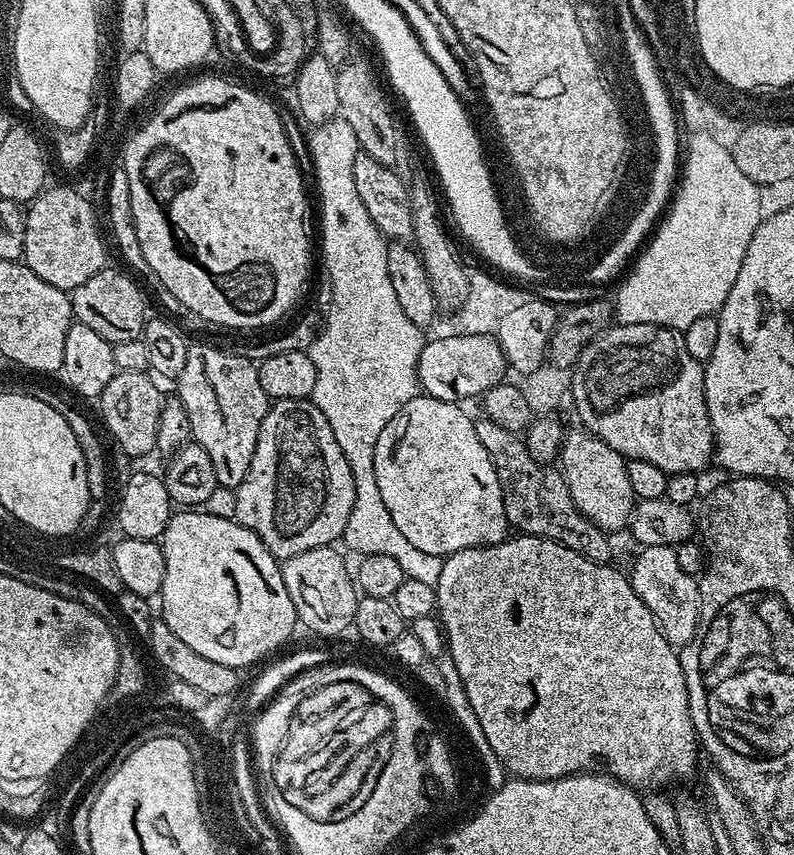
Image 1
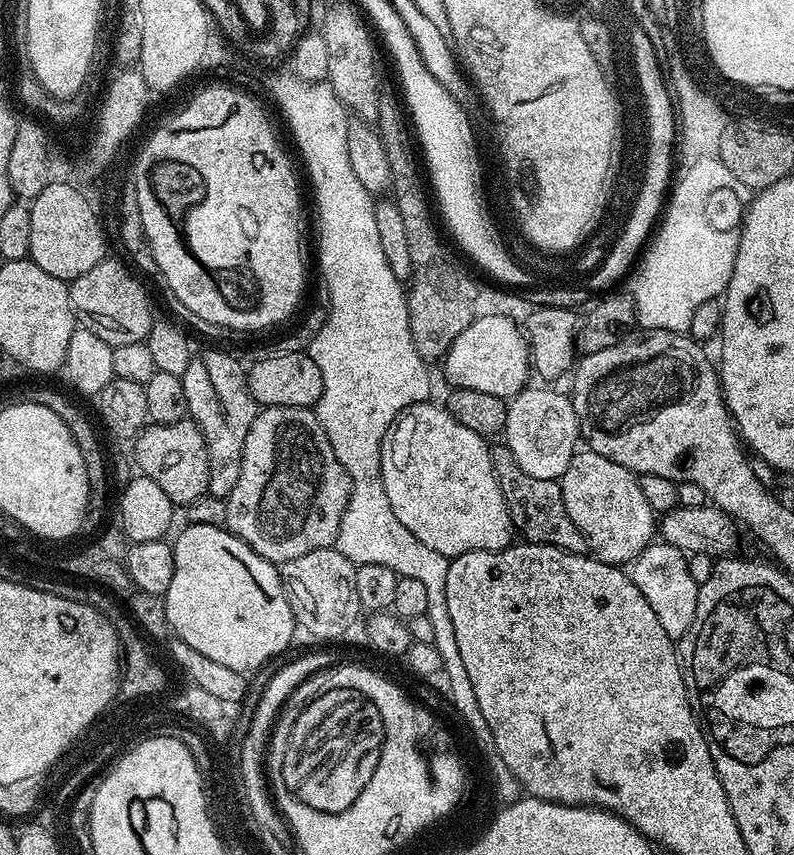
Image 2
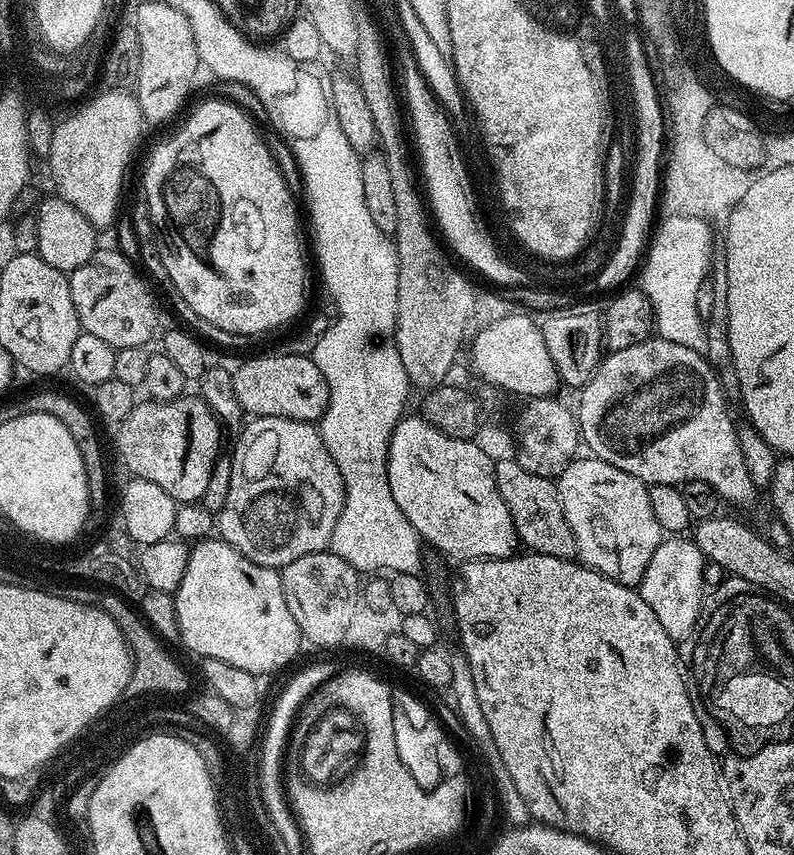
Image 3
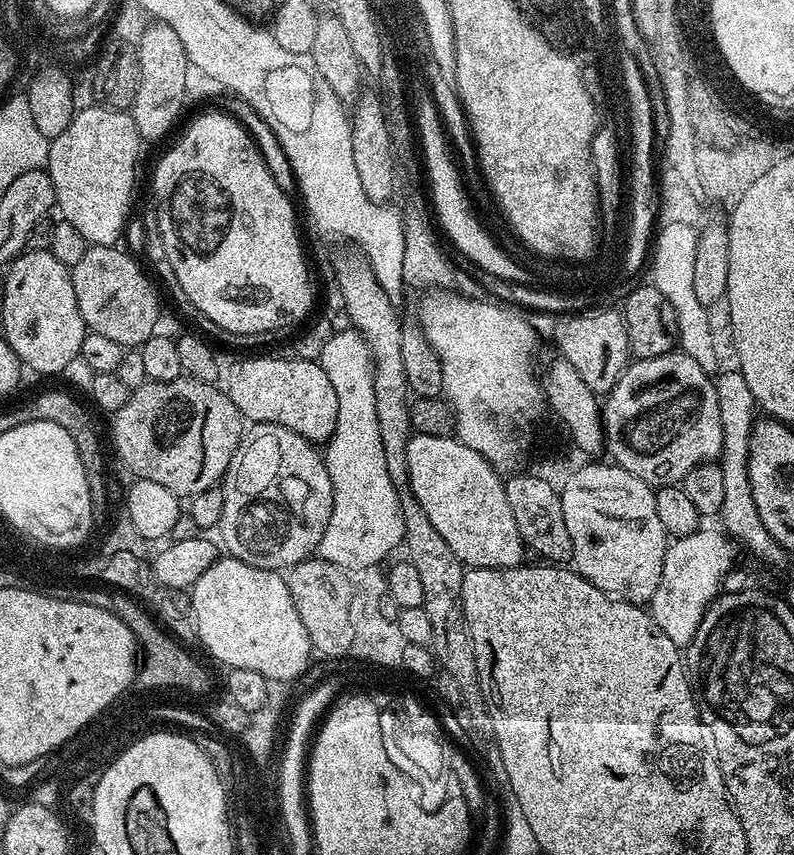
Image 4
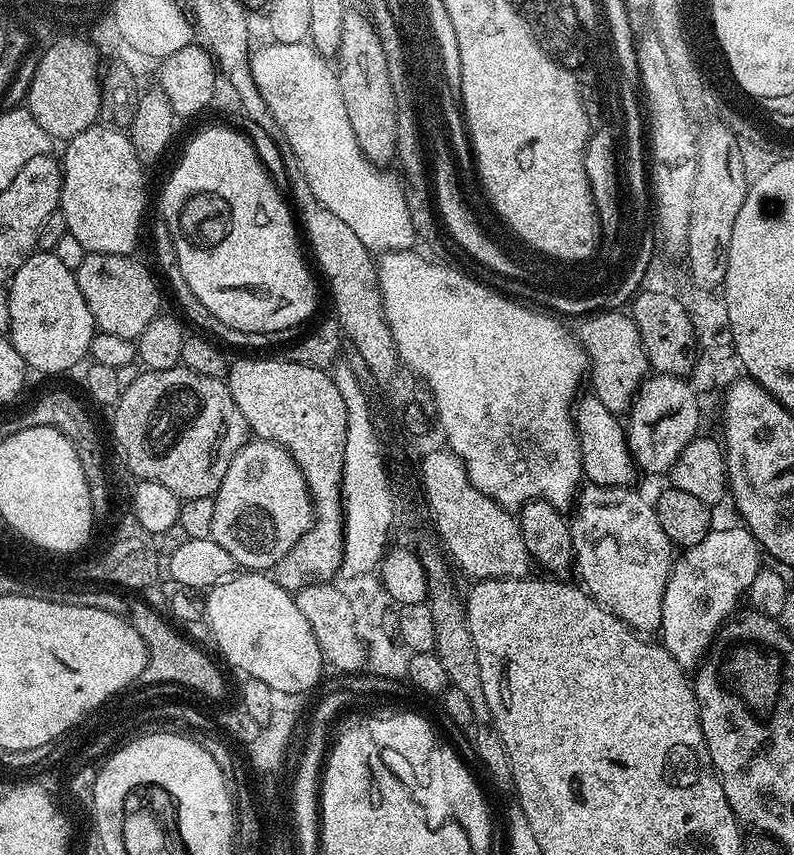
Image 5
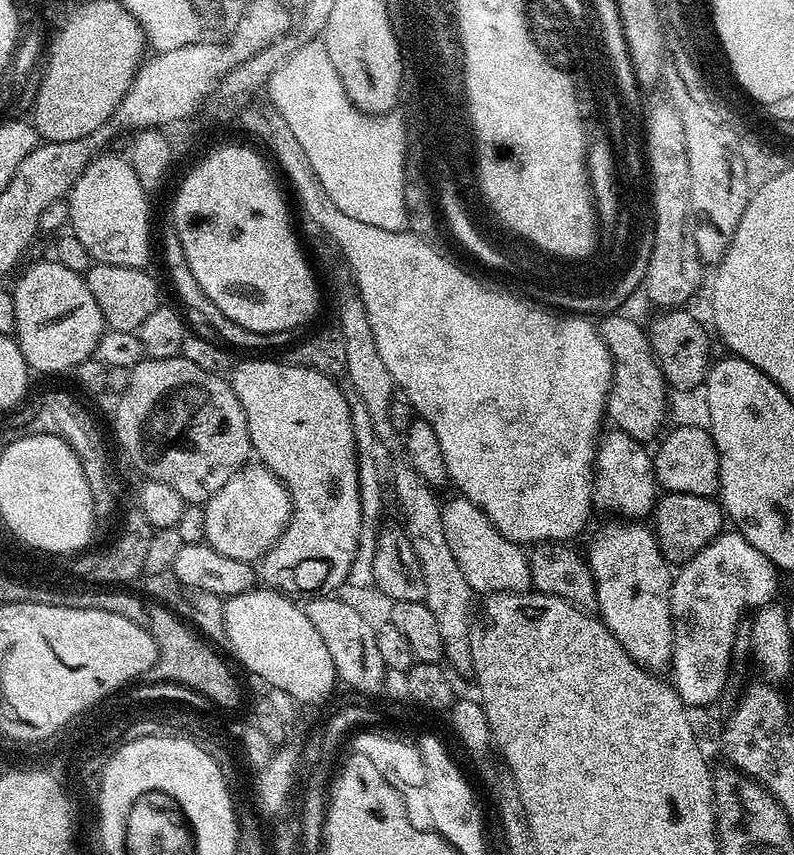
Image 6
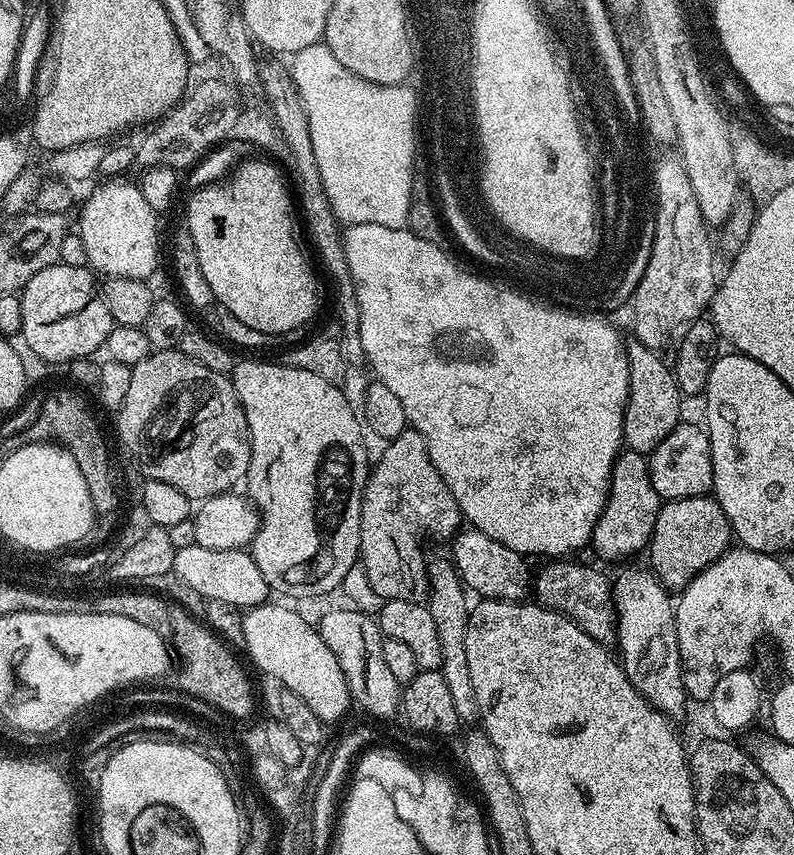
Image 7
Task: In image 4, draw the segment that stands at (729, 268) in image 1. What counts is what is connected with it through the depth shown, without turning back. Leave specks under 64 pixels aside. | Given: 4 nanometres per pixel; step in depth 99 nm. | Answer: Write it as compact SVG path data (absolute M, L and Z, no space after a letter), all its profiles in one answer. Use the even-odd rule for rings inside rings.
M668 228L664 236L654 236L654 243L650 248L650 282L658 290L662 290L662 298L670 302L674 308L676 319L676 334L679 351L685 352L702 370L712 374L716 368L716 336L712 333L712 324L708 321L709 309L694 298L694 256L692 255L692 232L688 228Z

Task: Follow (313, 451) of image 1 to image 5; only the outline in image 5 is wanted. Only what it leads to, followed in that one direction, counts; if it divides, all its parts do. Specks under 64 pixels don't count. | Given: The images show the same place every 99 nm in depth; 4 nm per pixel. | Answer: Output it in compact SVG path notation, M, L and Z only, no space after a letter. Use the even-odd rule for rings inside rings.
M252 438L242 445L238 454L234 454L226 470L226 478L222 478L222 486L218 486L214 497L214 526L210 538L218 542L218 546L222 546L222 550L226 550L226 554L230 554L230 558L234 558L241 569L272 570L308 533L313 519L312 495L308 493L306 478L292 455L273 440Z

